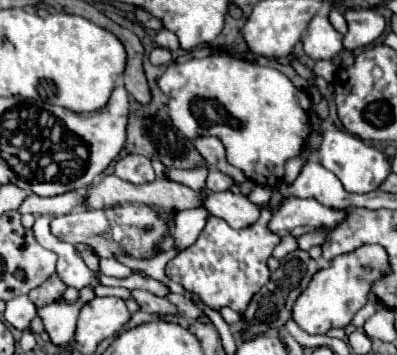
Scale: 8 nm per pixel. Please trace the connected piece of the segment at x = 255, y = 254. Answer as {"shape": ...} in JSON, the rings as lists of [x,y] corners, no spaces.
{"shape":[[[262,209],[260,219],[244,229],[232,229],[224,219],[210,217],[196,243],[168,261],[166,275],[186,291],[198,295],[210,309],[220,311],[222,307],[230,307],[240,313],[248,307],[252,295],[268,283],[266,259],[272,255],[276,243],[280,243],[280,237],[268,229],[268,209]]]}

